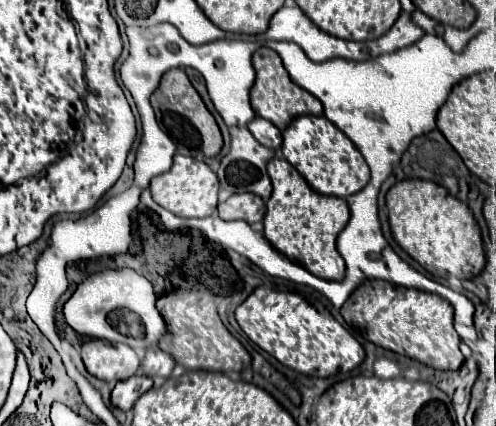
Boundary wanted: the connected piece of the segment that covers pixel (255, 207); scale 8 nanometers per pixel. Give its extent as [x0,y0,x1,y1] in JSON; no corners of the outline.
[218,195,264,223]

